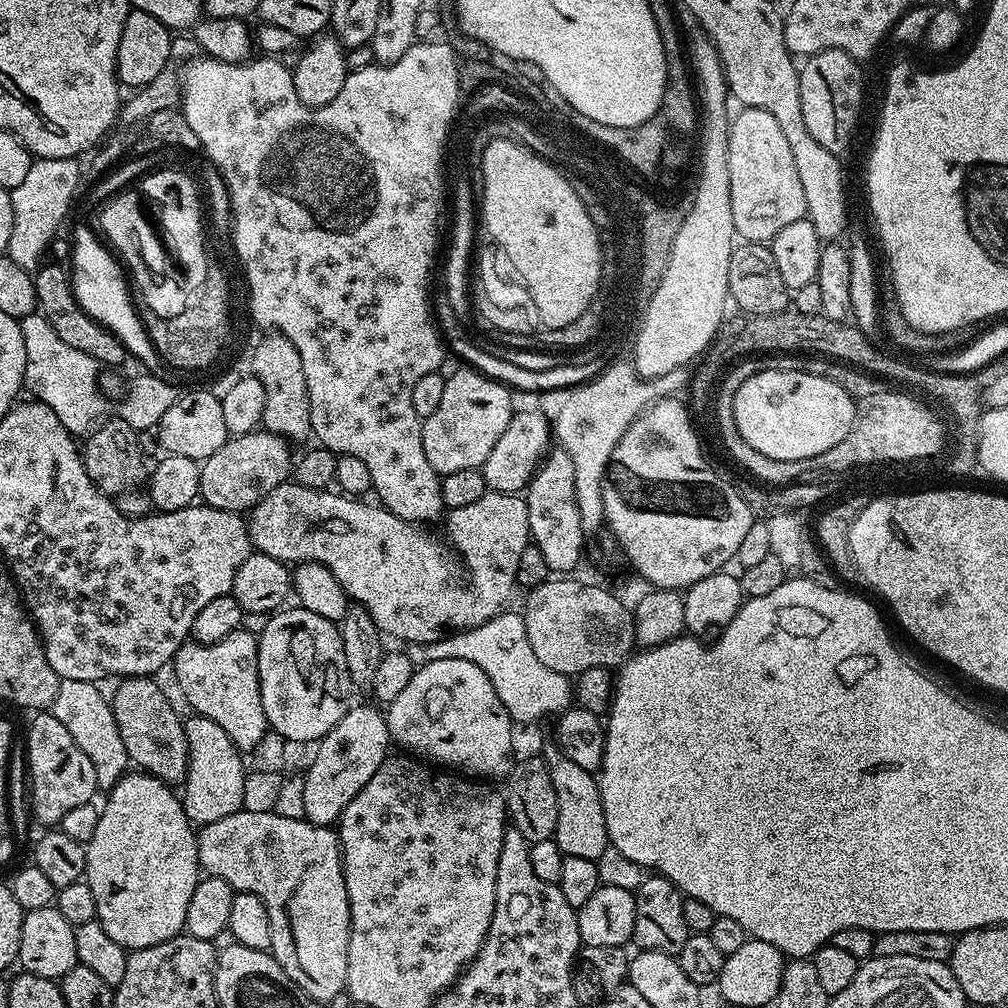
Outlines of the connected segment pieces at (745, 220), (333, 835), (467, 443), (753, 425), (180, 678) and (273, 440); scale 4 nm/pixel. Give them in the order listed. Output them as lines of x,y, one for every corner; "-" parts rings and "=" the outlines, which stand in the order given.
741,107
739,111
731,117
728,130
730,210
734,210
734,226
741,241
770,242
782,226
805,219
806,198
802,194
802,182
798,182
794,154
790,154
778,122
766,110
=
243,811
218,822
203,825
196,833
200,867
207,875
222,878
236,892
258,894
270,914
271,954
290,979
310,998
332,1000
346,988
346,958
350,942
350,902
346,894
344,857
340,855
340,837
331,827
310,824
307,820
277,814
257,819
253,828
244,828
=
471,367
462,368
445,379
442,403
434,414
422,420
426,459
441,474
483,466
490,450
494,450
494,442
502,438
502,430
506,430
514,415
513,393
507,387
=
766,370
746,379
734,398
734,422
766,458
808,459
838,446
856,421
857,401
838,382
786,370
=
247,630
222,638
222,642
197,644
186,642
172,659
170,671
176,675
176,684
191,711
198,716
218,722
236,743
241,753
248,754
262,741
270,729
262,710
260,675
258,674
258,640
=
263,430
229,438
200,464
199,499
211,508
247,513
259,500
266,498
266,494
293,475
294,452
288,448
291,448
289,441
283,436

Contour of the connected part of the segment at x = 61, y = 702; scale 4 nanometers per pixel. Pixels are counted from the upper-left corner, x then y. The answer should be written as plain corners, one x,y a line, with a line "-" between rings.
61,680
50,711
66,726
74,742
78,743
82,752
94,763
97,787
108,792
127,773
130,761
114,719
112,705
107,695
104,696
97,688
99,687
89,680

